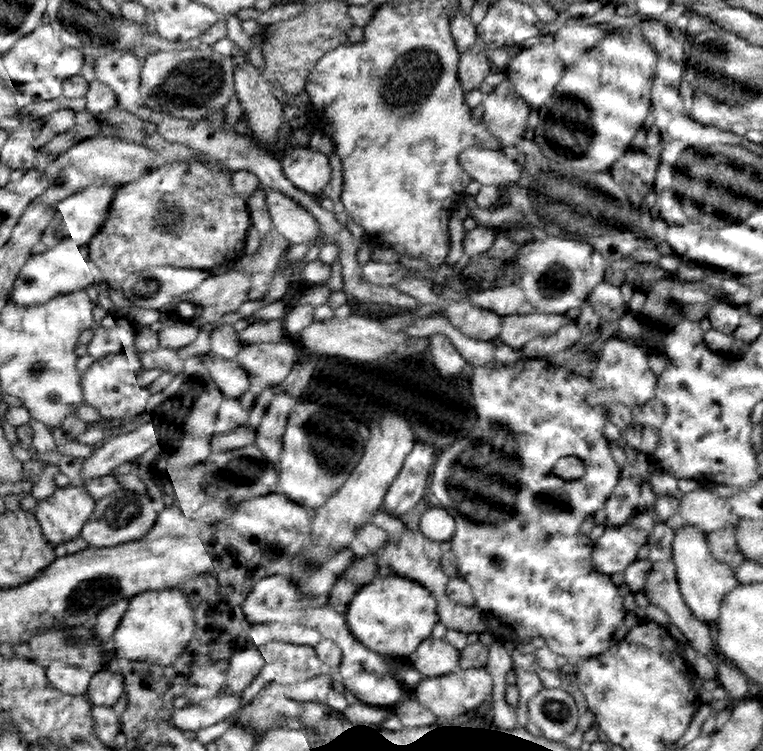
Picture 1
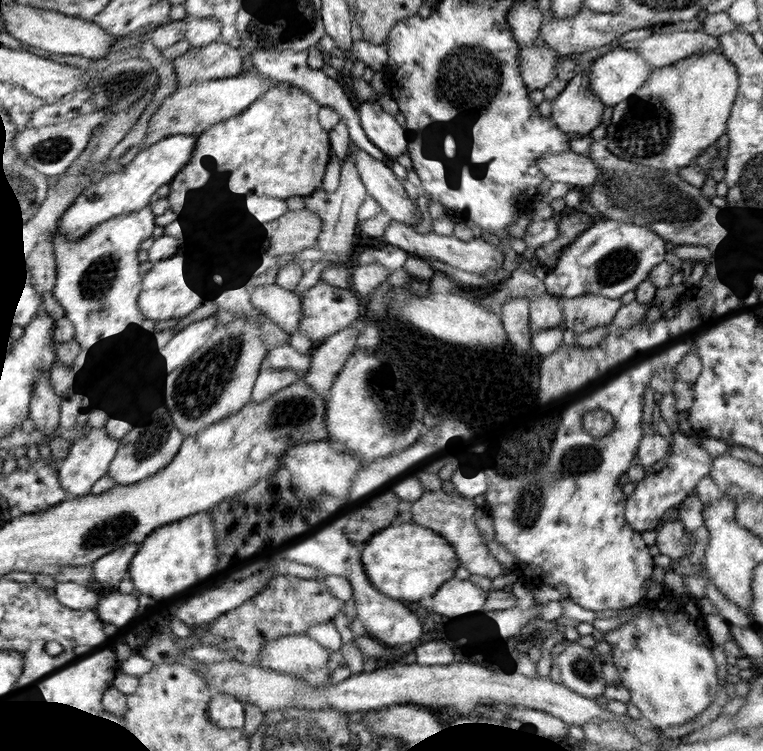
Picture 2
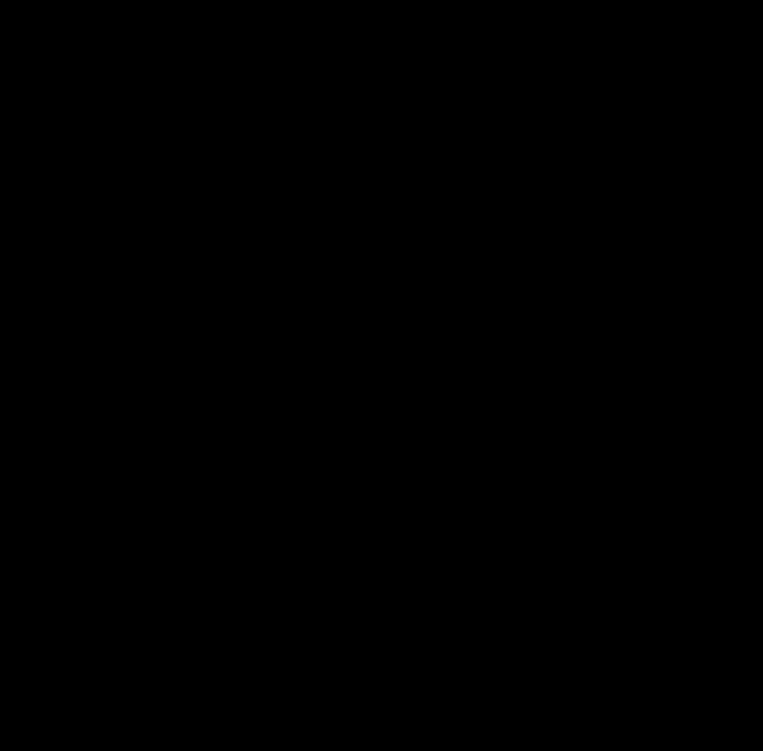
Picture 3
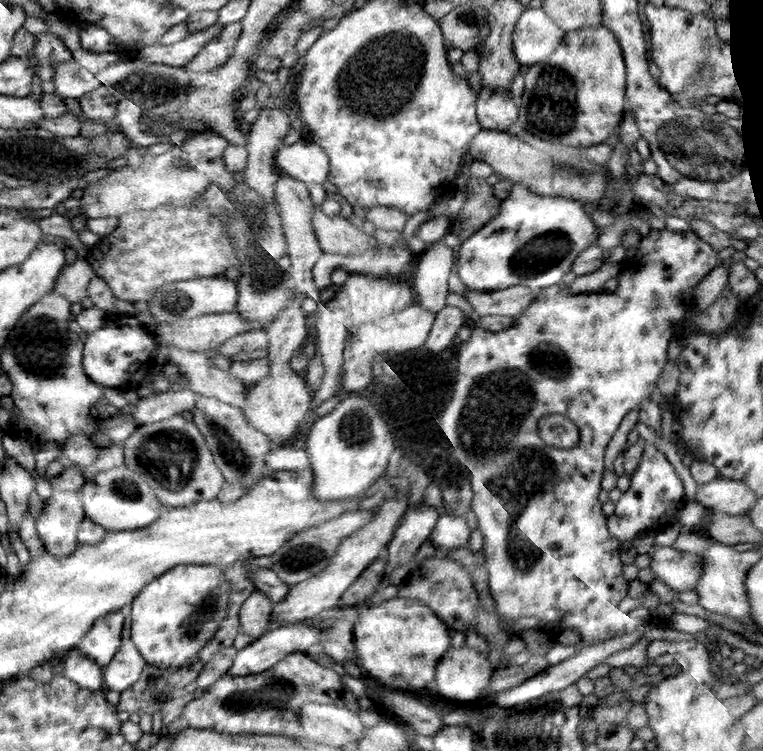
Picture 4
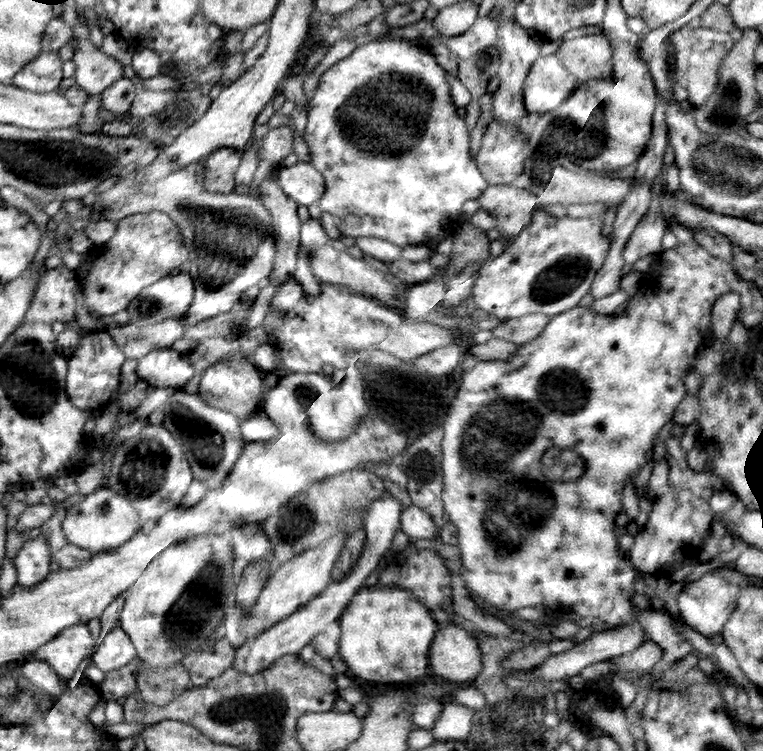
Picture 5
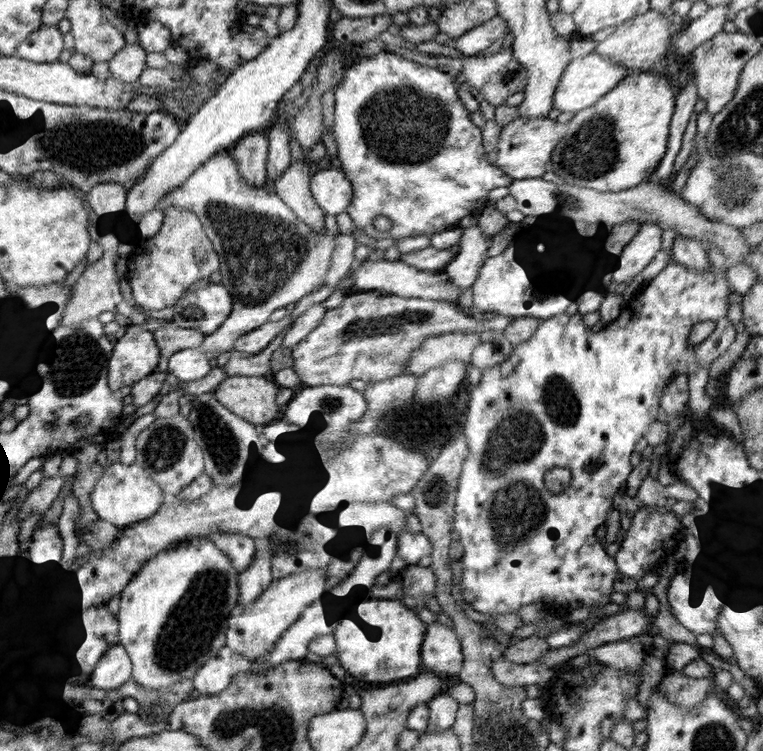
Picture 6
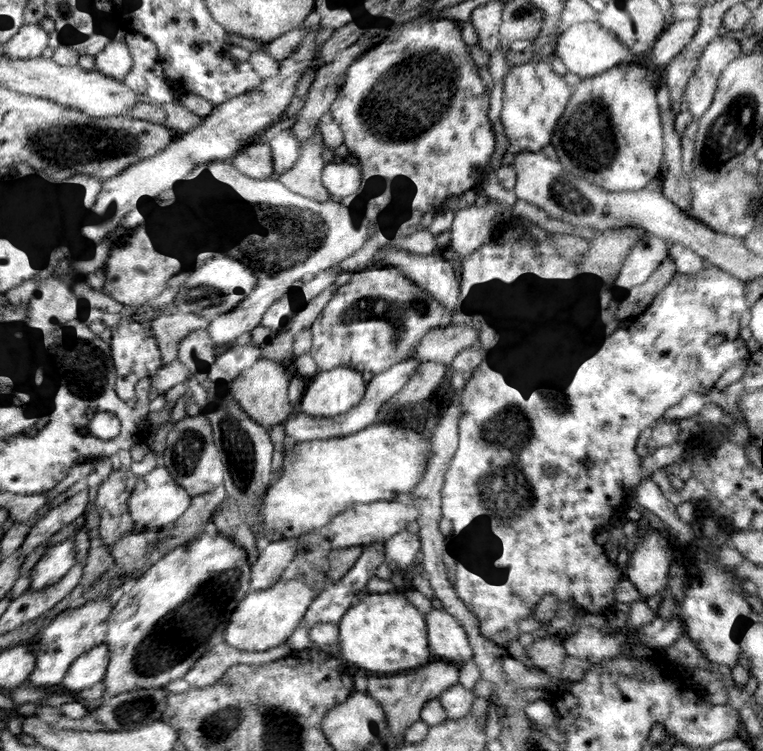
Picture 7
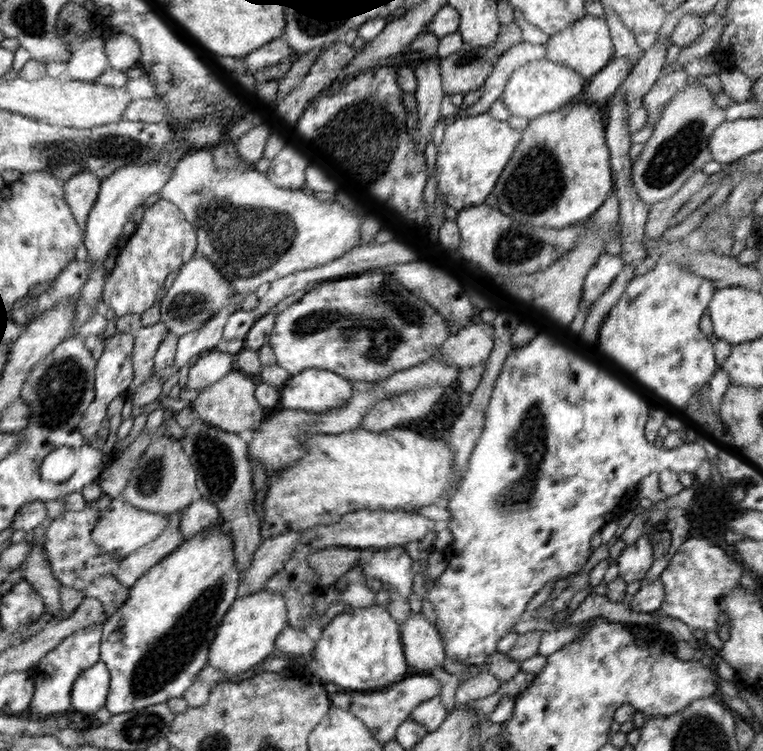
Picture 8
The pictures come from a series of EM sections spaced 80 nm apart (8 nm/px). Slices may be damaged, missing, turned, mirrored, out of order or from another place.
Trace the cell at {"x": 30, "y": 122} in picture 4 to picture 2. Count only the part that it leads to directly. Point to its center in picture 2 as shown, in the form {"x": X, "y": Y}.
{"x": 54, "y": 32}

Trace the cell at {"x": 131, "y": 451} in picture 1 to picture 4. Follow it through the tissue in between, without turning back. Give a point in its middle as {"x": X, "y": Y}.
{"x": 148, "y": 410}

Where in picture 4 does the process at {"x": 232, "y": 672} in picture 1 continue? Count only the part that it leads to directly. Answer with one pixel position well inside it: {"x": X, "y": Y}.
{"x": 255, "y": 614}

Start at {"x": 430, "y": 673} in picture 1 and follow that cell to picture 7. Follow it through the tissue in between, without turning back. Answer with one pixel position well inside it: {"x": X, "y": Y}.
{"x": 448, "y": 642}

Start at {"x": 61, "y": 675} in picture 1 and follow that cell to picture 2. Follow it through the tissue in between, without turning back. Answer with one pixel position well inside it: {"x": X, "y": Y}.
{"x": 76, "y": 596}

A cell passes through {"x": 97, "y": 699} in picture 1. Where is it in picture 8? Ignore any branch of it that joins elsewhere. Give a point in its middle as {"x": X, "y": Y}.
{"x": 89, "y": 692}

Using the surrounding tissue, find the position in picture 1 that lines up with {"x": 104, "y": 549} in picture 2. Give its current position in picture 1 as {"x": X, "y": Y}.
{"x": 89, "y": 617}

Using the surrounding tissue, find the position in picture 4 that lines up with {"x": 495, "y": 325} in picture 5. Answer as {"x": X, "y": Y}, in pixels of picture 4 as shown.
{"x": 480, "y": 299}

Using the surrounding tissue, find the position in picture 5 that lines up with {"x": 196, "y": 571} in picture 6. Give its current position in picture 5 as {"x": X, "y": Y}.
{"x": 202, "y": 559}

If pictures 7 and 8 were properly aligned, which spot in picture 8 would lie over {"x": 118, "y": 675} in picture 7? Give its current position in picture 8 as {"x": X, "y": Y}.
{"x": 121, "y": 694}

